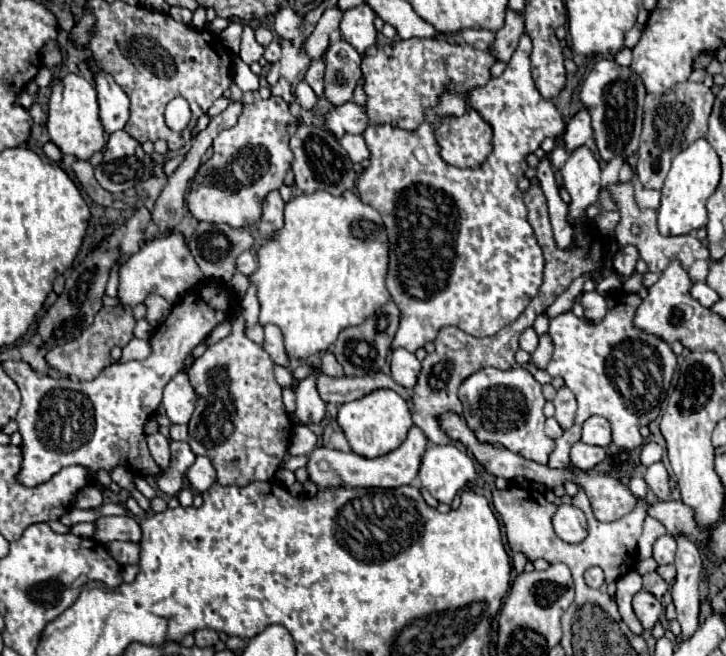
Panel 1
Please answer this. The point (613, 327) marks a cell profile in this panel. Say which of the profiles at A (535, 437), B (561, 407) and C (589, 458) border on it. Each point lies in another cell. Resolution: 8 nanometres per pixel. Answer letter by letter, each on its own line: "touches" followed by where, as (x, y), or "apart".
A: touches (552, 451)
B: touches (577, 405)
C: touches (570, 450)

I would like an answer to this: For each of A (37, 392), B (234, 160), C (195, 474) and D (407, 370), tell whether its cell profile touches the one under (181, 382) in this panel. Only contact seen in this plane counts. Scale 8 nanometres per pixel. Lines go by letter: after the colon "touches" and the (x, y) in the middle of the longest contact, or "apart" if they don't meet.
A: touches (166, 385)
B: apart
C: apart
D: apart

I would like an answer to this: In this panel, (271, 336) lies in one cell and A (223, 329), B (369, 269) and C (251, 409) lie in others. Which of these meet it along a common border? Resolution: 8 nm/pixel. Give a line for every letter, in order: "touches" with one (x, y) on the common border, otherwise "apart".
A: apart
B: touches (282, 337)
C: touches (268, 355)

